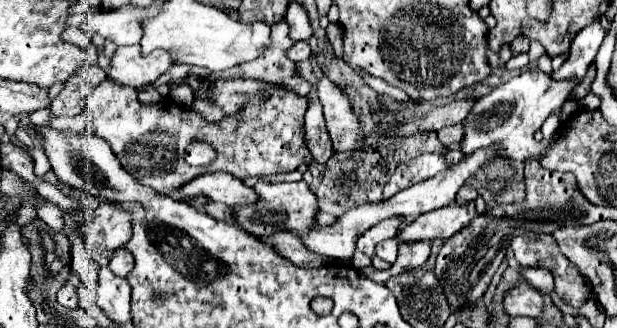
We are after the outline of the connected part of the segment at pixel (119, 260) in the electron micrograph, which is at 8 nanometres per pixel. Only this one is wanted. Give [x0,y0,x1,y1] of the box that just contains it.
[108,248,134,278]

